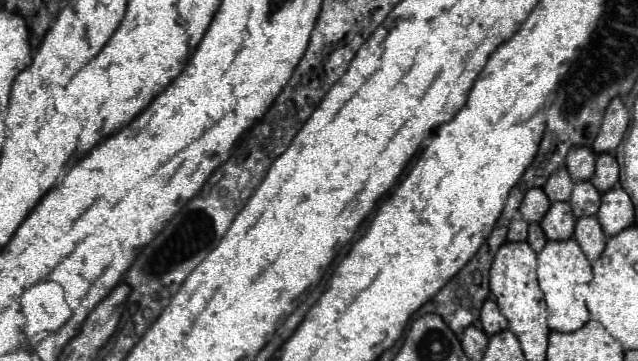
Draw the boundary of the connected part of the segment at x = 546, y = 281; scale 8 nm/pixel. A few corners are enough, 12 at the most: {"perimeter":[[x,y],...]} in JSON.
{"perimeter":[[574,239],[538,253],[548,327],[588,323],[592,267]]}

